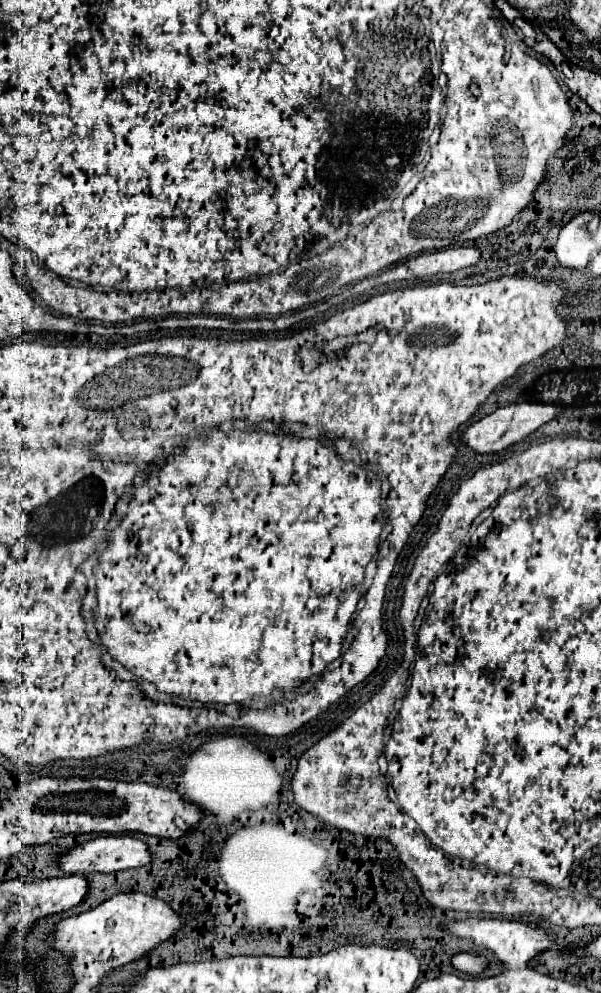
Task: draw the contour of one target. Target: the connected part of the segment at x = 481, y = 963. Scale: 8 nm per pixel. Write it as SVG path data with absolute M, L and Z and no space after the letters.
M457 954L453 956L453 966L467 974L479 974L487 966L487 958L477 954Z

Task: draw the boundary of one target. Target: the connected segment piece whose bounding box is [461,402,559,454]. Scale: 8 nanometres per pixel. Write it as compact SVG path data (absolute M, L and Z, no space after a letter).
M519 402L519 404L511 404L505 408L495 410L493 414L481 418L479 422L473 422L469 428L463 430L461 434L461 442L471 448L477 454L493 454L493 452L501 452L507 446L527 438L531 432L535 432L541 424L549 422L555 414L559 412L559 408L555 406L547 406L547 404L531 404L531 402Z

